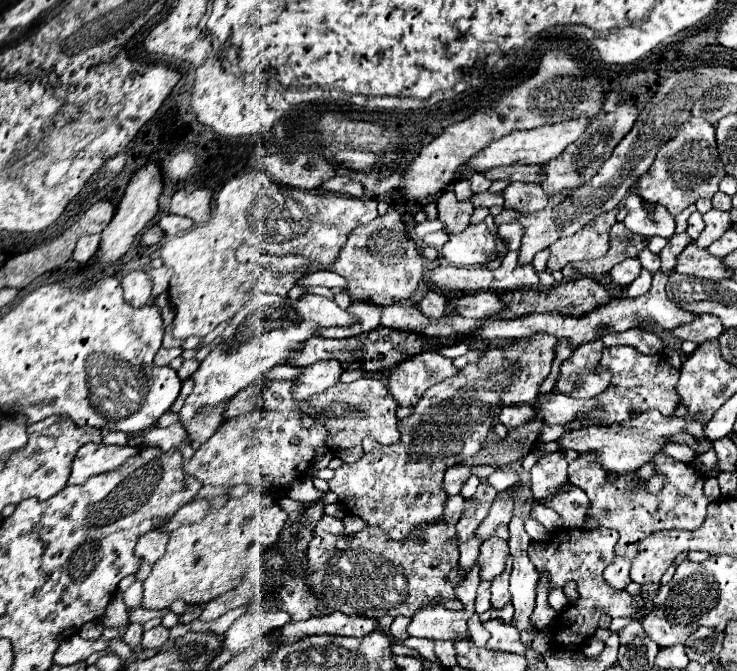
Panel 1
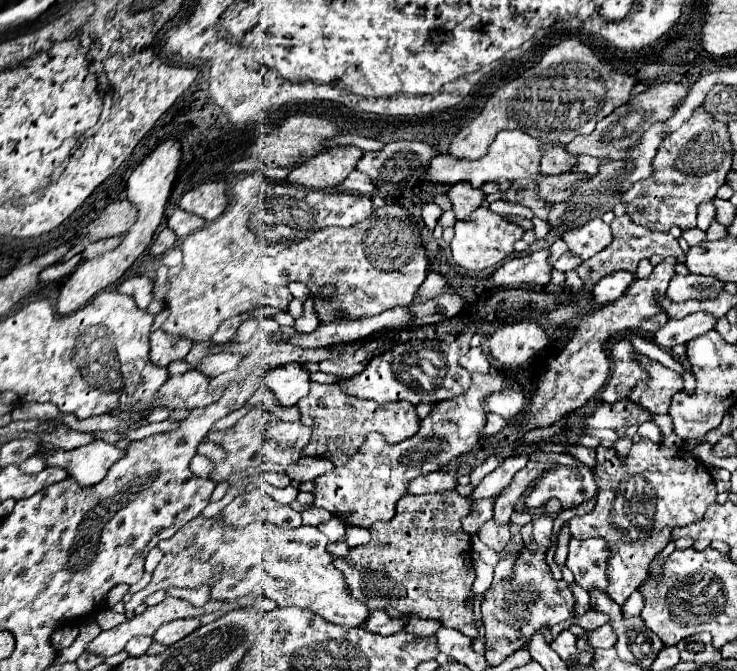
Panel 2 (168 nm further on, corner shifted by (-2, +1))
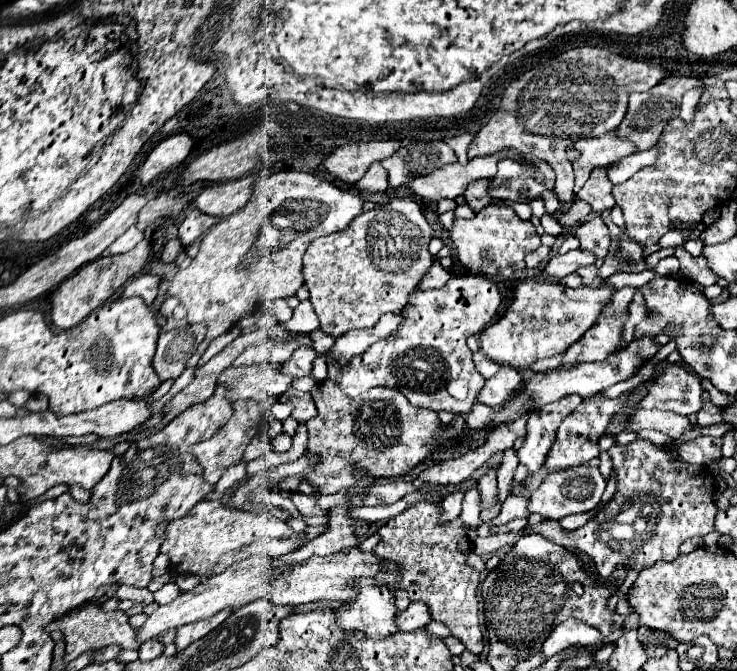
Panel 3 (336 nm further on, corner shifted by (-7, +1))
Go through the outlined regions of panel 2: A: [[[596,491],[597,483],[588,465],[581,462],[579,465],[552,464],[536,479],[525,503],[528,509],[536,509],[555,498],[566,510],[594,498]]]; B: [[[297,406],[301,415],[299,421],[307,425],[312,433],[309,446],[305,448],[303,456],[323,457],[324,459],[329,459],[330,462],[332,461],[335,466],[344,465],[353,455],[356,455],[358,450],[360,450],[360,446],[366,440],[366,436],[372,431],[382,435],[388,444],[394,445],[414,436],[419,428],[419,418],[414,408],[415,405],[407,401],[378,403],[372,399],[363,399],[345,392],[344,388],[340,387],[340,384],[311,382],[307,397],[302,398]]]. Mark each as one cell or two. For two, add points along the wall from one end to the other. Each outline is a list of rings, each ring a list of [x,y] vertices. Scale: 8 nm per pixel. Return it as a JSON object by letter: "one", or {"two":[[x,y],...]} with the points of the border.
{"A":"one","B":"one"}

